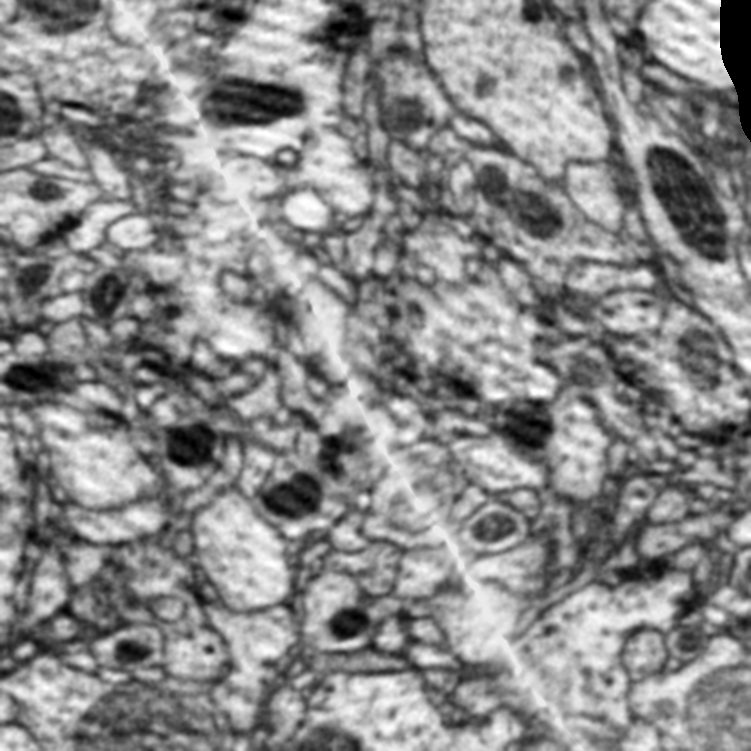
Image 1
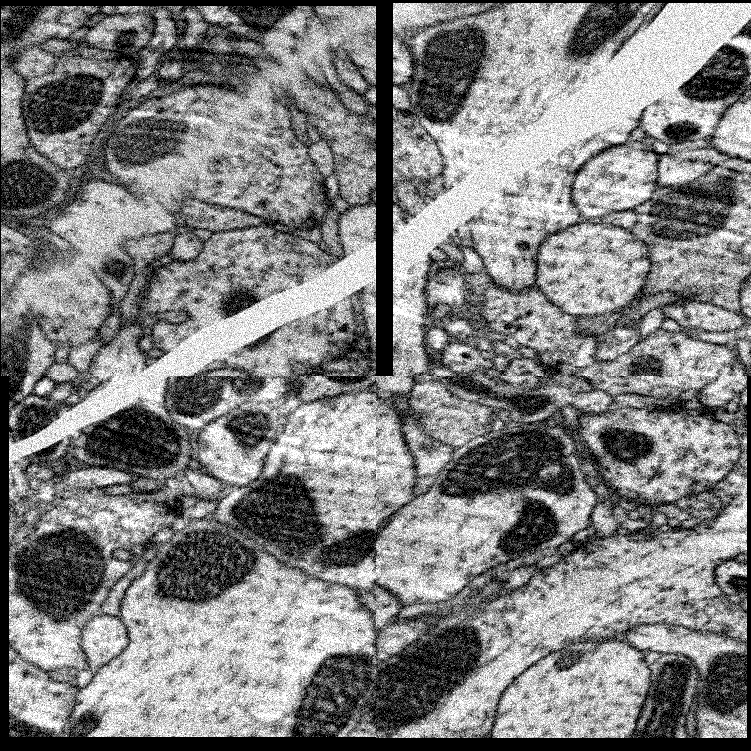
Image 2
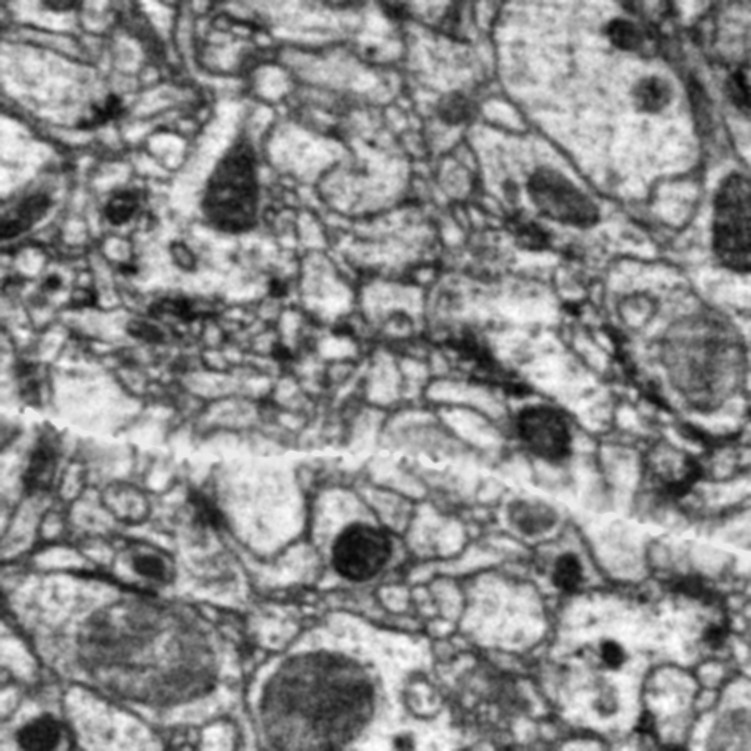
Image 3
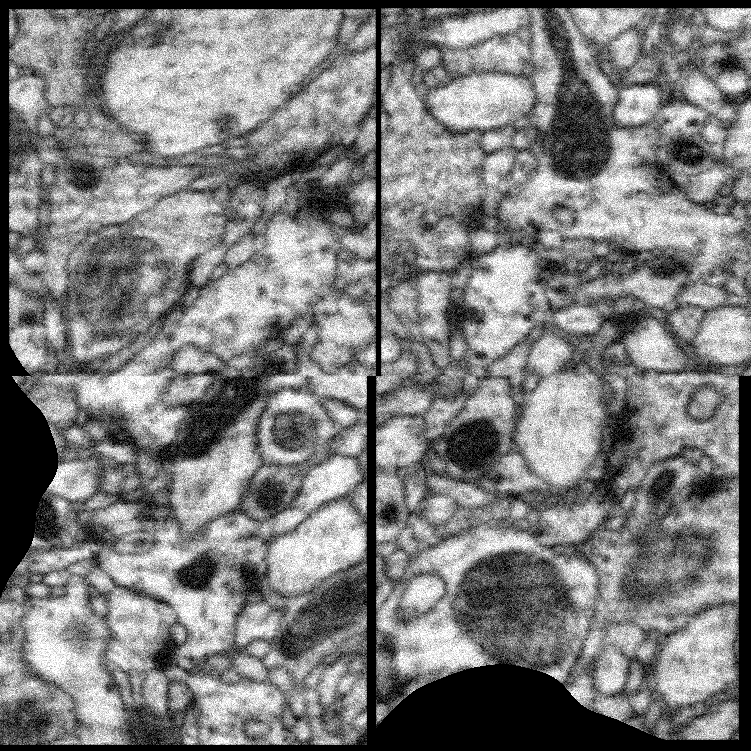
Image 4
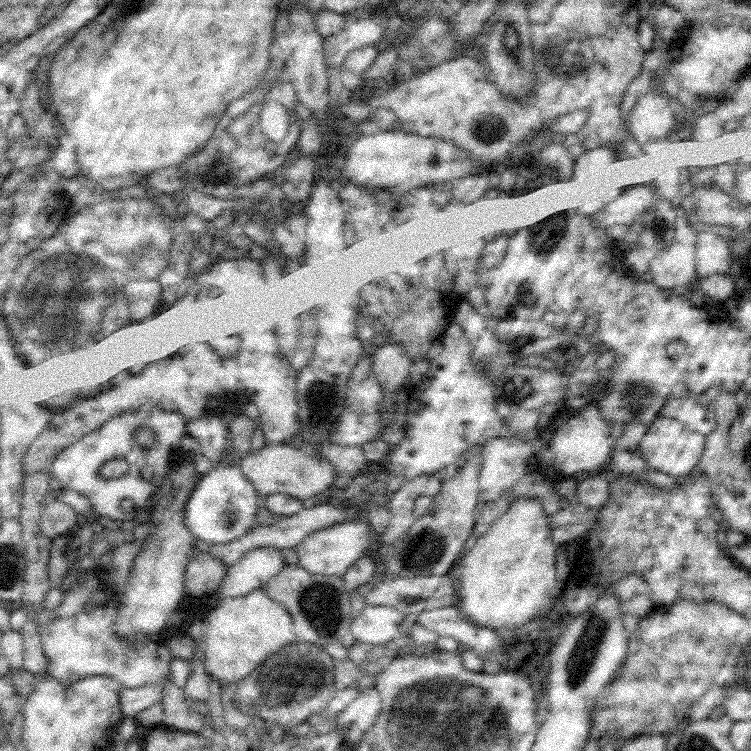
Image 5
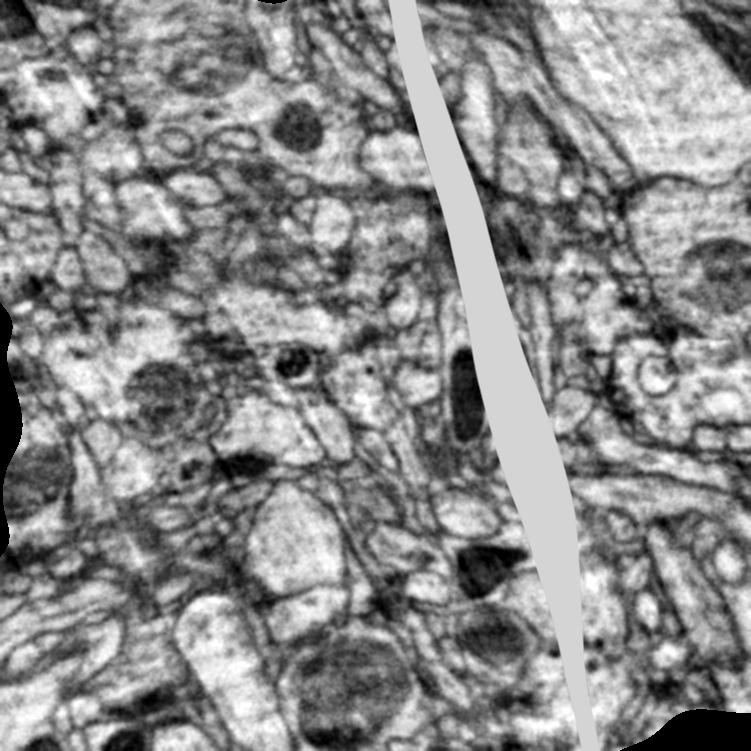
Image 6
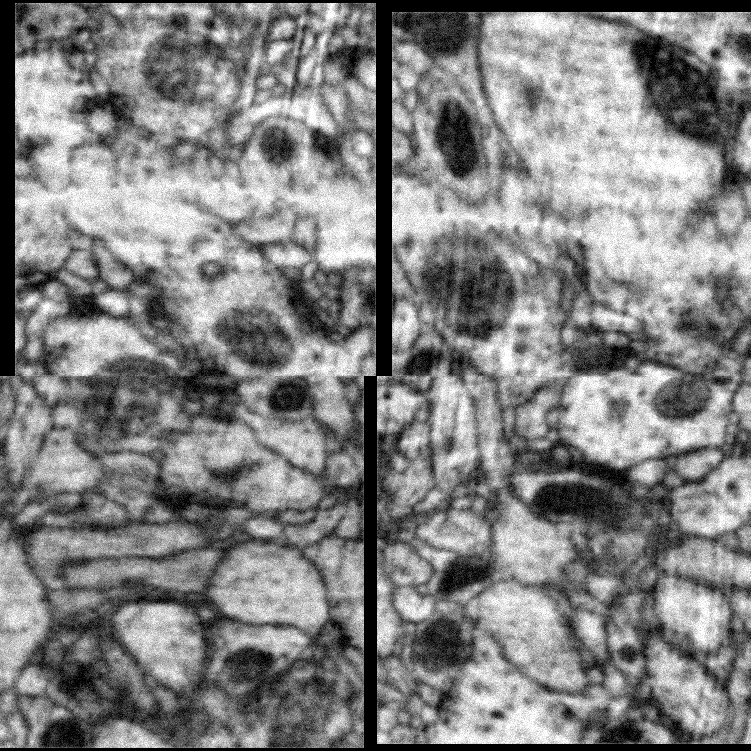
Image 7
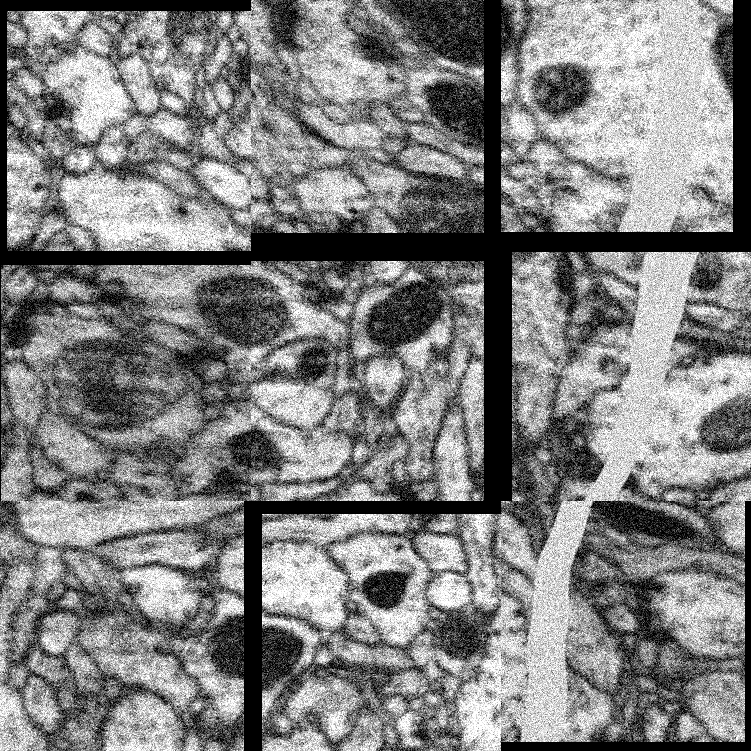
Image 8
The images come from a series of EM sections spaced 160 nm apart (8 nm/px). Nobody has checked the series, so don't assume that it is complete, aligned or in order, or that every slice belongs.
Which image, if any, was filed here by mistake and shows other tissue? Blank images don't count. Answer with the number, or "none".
2

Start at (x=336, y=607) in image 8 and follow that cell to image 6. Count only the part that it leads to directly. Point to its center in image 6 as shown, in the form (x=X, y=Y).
(x=293, y=541)

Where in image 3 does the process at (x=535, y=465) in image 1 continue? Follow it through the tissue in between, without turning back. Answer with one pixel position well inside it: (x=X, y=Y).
(x=471, y=426)

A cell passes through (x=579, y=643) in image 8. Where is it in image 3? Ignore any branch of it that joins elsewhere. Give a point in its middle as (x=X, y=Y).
(x=502, y=614)

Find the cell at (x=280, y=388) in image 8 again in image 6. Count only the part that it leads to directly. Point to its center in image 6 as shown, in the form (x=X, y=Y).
(x=329, y=422)

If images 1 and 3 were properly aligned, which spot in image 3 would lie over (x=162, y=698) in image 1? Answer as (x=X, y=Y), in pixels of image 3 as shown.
(x=162, y=609)

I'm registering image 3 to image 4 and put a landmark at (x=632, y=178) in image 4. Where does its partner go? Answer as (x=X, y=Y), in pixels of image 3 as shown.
(x=180, y=233)

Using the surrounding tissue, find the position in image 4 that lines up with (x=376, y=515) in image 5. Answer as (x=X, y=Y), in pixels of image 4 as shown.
(x=424, y=404)

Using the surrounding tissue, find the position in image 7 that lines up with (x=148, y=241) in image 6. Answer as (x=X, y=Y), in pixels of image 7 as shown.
(x=157, y=240)

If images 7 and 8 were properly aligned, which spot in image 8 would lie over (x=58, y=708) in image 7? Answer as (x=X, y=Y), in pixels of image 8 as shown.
(x=68, y=668)

